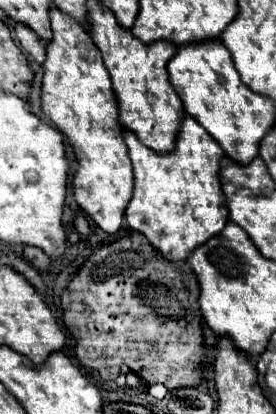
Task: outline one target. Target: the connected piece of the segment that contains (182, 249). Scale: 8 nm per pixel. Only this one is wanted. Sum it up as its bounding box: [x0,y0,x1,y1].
[123,115,229,259]

